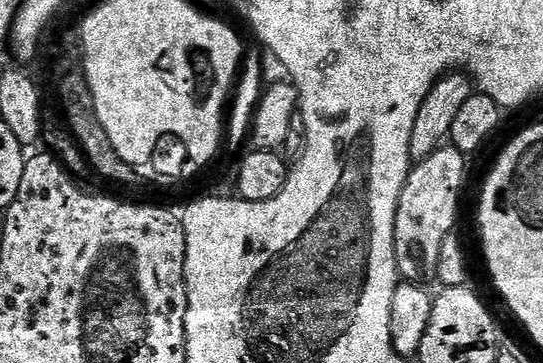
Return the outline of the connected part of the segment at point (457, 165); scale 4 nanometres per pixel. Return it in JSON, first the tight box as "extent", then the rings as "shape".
{"extent":[395,144,468,280],"shape":[[[444,144],[437,152],[433,152],[429,156],[425,156],[425,160],[414,163],[411,170],[407,173],[407,179],[403,185],[403,191],[399,197],[397,204],[397,216],[395,217],[395,262],[399,266],[400,275],[407,280],[427,280],[430,276],[438,275],[439,261],[441,260],[441,244],[445,244],[445,236],[449,236],[455,229],[455,221],[459,218],[459,193],[463,190],[463,181],[467,178],[467,162],[468,159],[455,146]]]}

